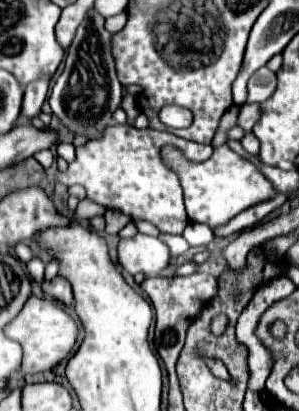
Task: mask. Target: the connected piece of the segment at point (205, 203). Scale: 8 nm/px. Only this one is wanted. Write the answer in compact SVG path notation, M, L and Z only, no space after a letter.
M227 145L213 149L213 155L203 163L187 163L185 157L181 155L181 151L177 151L175 147L165 147L161 151L161 155L163 155L165 163L177 171L177 175L181 179L189 219L197 221L197 223L207 223L211 229L225 225L241 211L249 209L251 205L257 205L273 195L271 183L259 173L259 169L253 163L249 163L247 159L233 153Z

